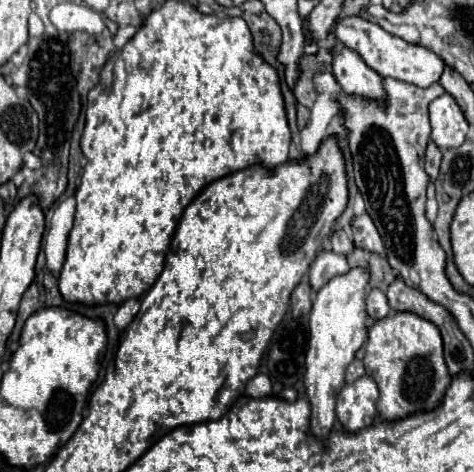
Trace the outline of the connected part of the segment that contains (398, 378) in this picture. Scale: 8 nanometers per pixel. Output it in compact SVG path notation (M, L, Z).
M396 311L370 327L364 367L378 383L378 413L388 421L402 419L414 411L430 411L438 407L446 387L450 385L440 329L432 321L410 311Z

